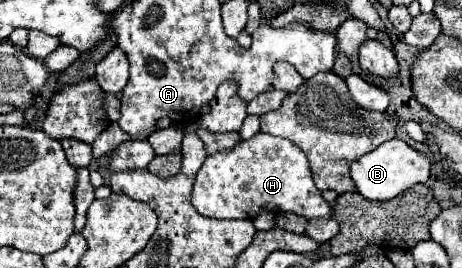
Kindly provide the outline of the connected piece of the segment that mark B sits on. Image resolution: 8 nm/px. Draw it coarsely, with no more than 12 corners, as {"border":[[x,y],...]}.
{"border":[[401,139],[351,163],[357,193],[387,201],[429,179],[431,163]]}

